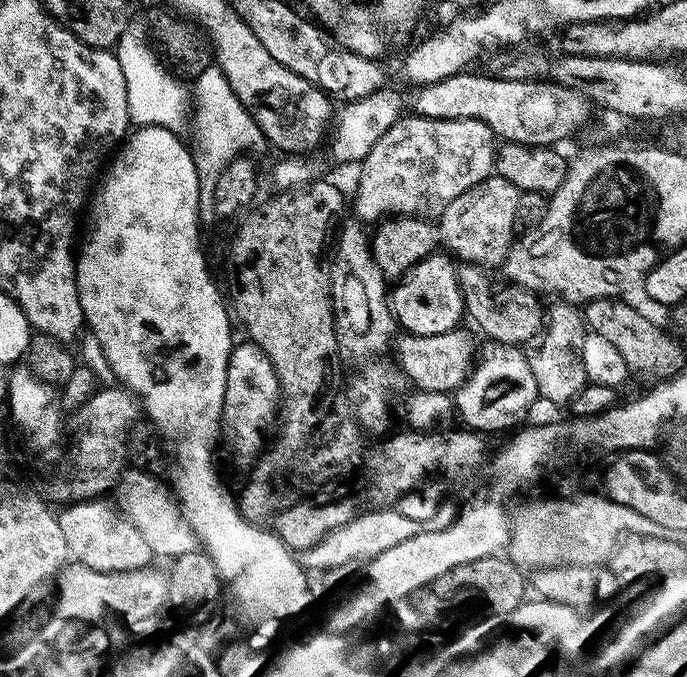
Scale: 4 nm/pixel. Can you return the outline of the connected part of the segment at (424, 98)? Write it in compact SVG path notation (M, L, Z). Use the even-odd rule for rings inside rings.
M461 70L452 76L442 78L433 84L421 84L412 96L411 111L417 116L438 118L439 120L477 120L490 126L493 137L510 144L539 144L541 146L559 145L559 140L576 132L588 120L588 97L579 88L567 88L548 78L535 80L503 80L491 74L479 76L476 72Z

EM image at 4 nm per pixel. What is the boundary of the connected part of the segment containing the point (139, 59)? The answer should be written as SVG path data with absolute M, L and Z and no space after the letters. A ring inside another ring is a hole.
M125 30L114 51L122 66L122 78L126 78L126 102L128 119L133 125L153 124L173 130L185 127L190 116L190 92L179 79L162 63L157 49L150 40L136 40L140 32Z

